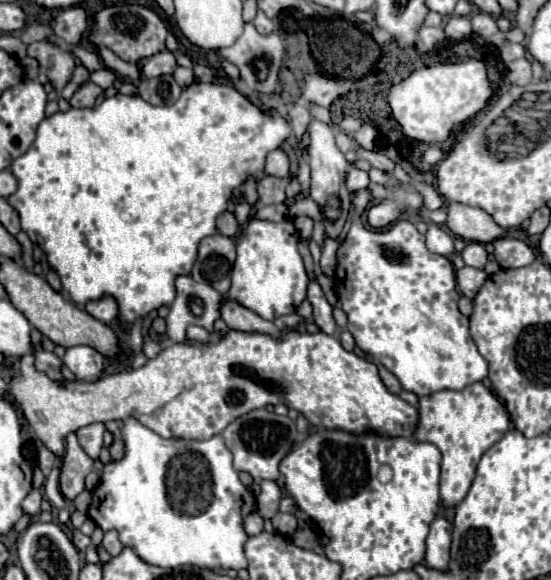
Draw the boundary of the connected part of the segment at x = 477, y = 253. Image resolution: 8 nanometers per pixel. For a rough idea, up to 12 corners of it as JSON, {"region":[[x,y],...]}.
{"region":[[466,243],[462,259],[468,267],[484,269],[488,253],[482,243]]}

